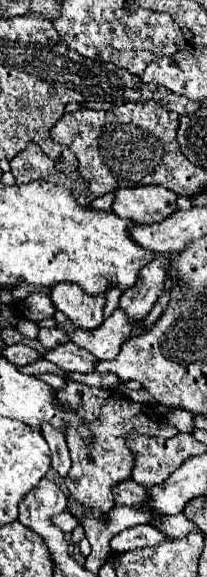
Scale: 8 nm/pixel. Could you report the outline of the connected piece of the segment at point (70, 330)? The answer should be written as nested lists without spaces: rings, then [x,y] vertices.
[[[116,308],[98,328],[94,330],[82,330],[76,328],[64,312],[54,314],[58,328],[62,328],[70,340],[88,352],[92,352],[98,360],[112,360],[118,356],[124,342],[128,342],[134,336],[140,336],[146,330],[144,320],[132,320],[128,318],[122,308]]]

